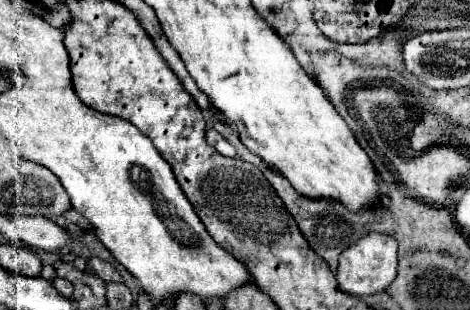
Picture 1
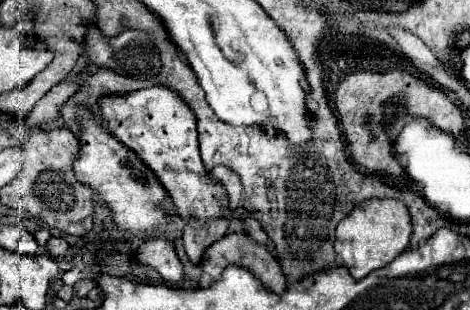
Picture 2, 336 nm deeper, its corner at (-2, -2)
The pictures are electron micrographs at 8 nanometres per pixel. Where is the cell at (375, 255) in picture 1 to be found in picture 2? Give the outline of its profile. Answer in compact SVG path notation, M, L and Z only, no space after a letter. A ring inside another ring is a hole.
M368 200L356 206L356 210L338 224L334 252L342 260L342 266L356 278L366 278L372 270L388 266L400 256L410 242L412 226L408 208L398 200Z

